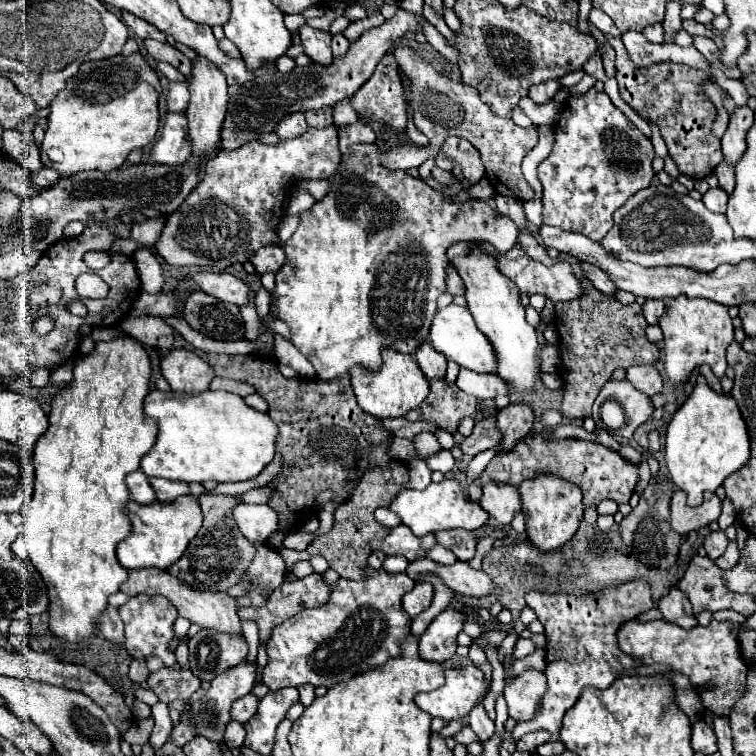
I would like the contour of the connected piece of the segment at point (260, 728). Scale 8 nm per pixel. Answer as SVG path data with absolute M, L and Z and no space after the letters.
M297 689L269 691L261 701L257 713L245 723L245 745L261 755L271 755L275 743L275 729L285 719L289 707L299 699Z

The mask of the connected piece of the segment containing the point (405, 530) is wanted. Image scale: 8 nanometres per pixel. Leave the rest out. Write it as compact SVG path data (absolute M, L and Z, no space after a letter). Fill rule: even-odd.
M397 525L389 529L387 537L371 541L373 551L383 551L385 555L403 555L409 559L409 563L423 559L425 551L431 549L436 544L434 533L429 533L424 537L415 537L409 527Z

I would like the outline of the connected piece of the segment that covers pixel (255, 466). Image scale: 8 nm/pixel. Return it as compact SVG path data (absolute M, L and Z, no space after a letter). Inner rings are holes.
M153 389L145 397L143 413L155 419L159 431L151 451L141 459L147 477L173 481L249 481L257 477L275 455L277 425L267 413L251 409L243 397L227 391L179 393Z

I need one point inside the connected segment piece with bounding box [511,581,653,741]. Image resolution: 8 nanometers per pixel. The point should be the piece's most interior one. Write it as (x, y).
(582, 651)

